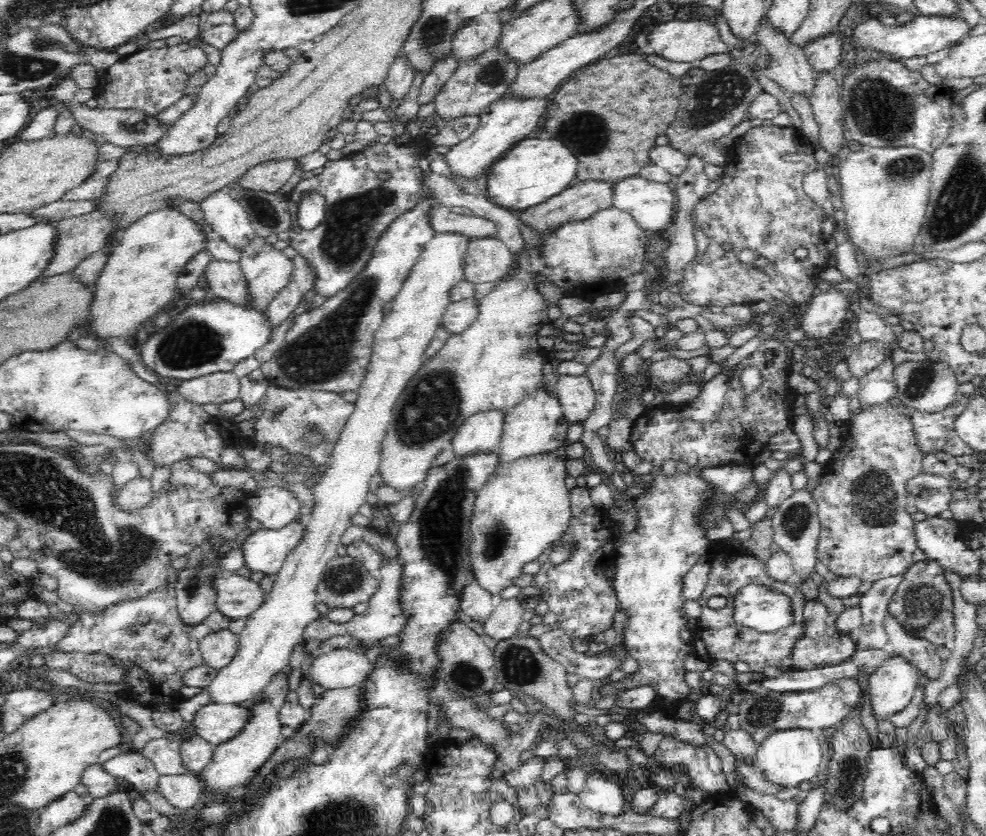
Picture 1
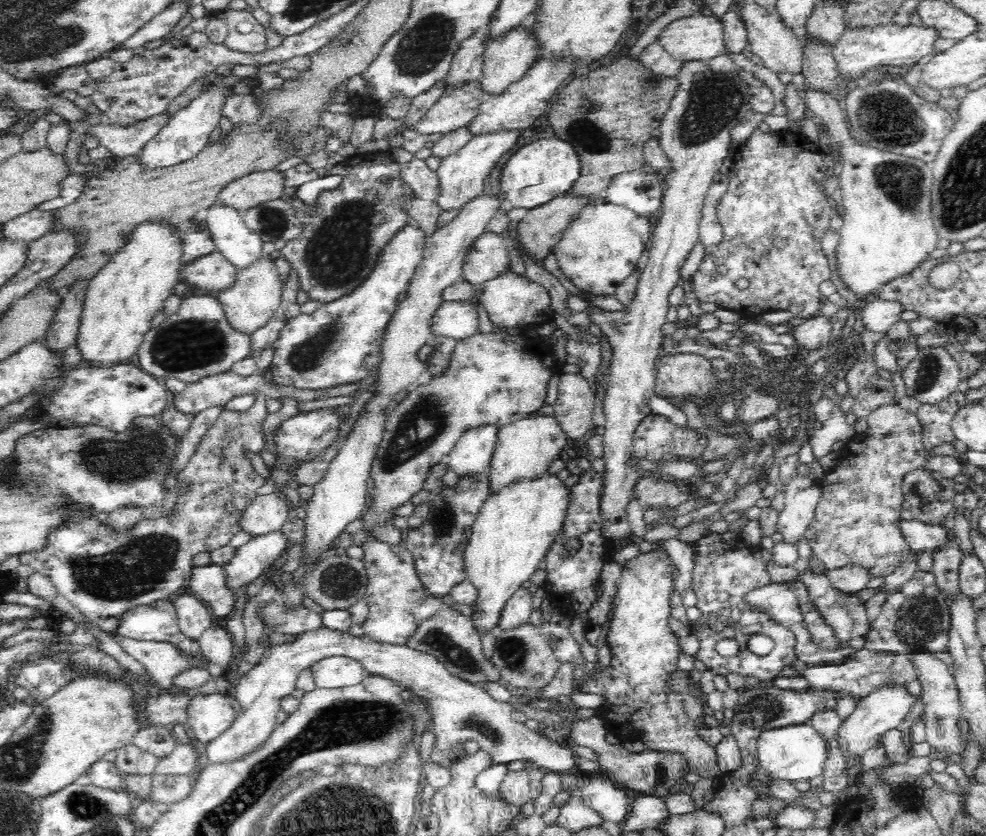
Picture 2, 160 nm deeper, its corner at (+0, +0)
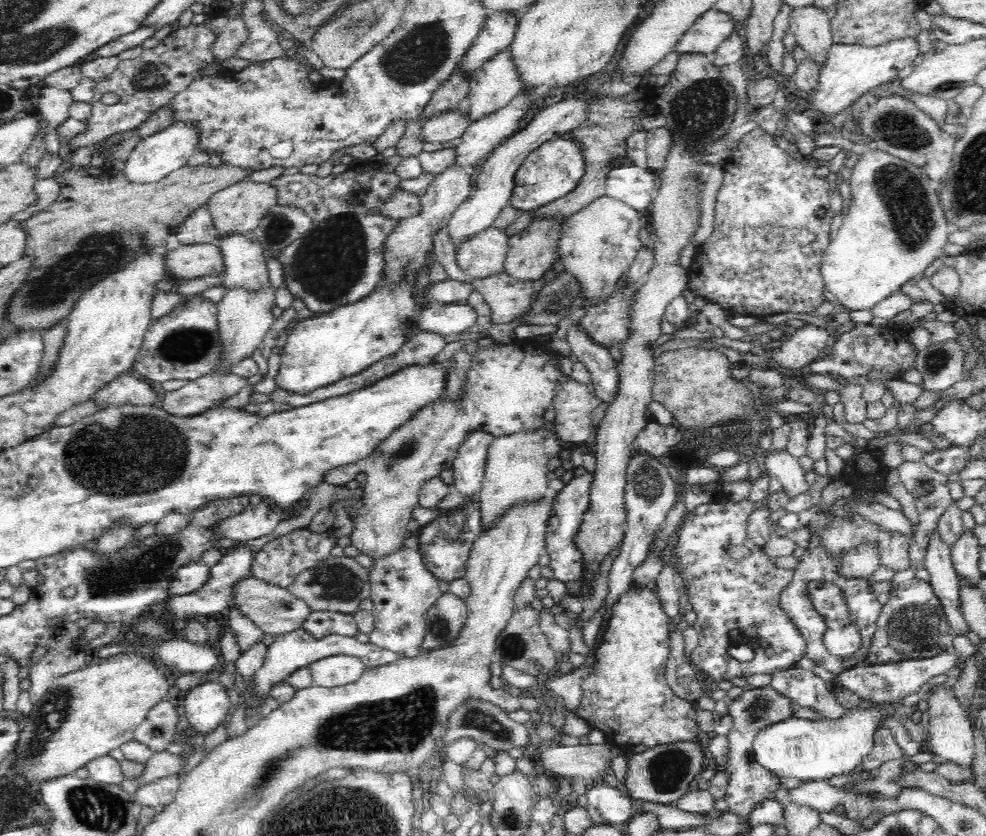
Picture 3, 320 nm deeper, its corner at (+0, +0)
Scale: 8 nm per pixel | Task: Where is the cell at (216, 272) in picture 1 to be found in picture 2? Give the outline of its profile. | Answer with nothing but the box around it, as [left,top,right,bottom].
[181,251,239,292]

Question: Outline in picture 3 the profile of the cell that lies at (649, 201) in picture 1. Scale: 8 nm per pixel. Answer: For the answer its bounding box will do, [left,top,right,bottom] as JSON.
[606,157,657,213]

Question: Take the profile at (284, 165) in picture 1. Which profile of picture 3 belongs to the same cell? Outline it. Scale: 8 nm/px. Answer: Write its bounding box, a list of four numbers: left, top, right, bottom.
[208,179,278,239]

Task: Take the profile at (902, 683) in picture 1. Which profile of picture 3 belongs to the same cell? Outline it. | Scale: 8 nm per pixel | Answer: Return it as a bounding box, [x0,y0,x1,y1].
[753,700,900,781]

